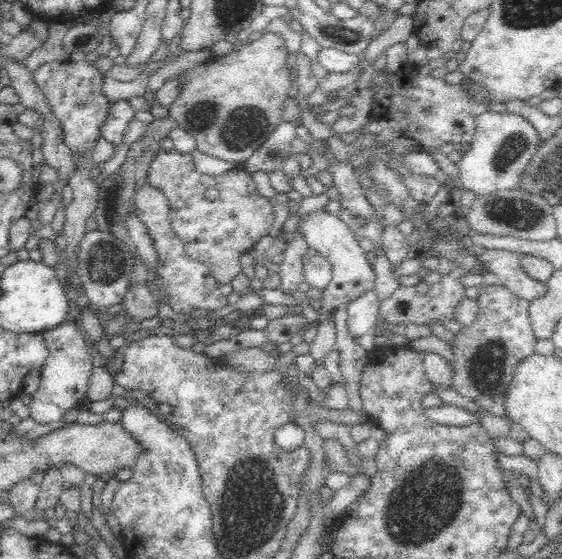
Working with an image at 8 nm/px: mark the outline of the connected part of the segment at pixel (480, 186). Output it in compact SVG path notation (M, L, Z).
M486 111L476 119L476 133L470 145L470 151L458 163L460 183L464 189L476 193L476 197L492 195L498 191L514 191L520 185L520 177L538 153L538 147L544 141L538 137L536 127L530 121L516 113L494 113Z

